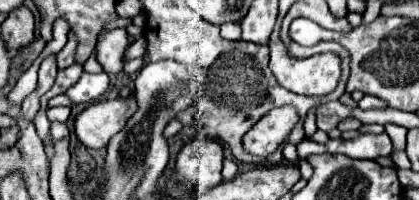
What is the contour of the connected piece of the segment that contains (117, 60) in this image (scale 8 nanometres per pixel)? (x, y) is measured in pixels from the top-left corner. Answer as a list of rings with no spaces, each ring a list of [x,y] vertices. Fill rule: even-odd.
[[[124,28],[102,32],[96,42],[96,60],[108,74],[120,74],[124,66],[124,50],[128,48],[128,34]]]

